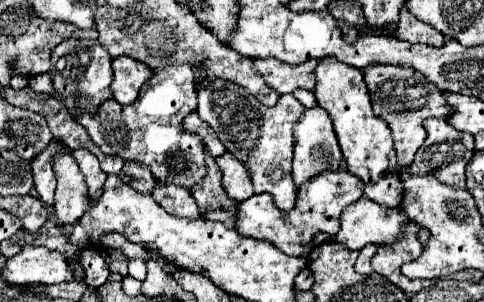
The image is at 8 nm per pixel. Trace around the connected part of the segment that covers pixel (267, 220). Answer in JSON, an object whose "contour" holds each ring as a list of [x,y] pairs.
{"contour":[[[347,169],[339,171],[321,171],[315,179],[303,183],[297,189],[297,203],[291,211],[279,211],[267,193],[253,195],[239,205],[239,219],[237,231],[245,237],[265,239],[273,243],[287,255],[303,255],[309,253],[309,243],[317,231],[325,231],[329,235],[337,233],[337,221],[341,211],[355,203],[363,195],[363,181],[353,177]]]}

